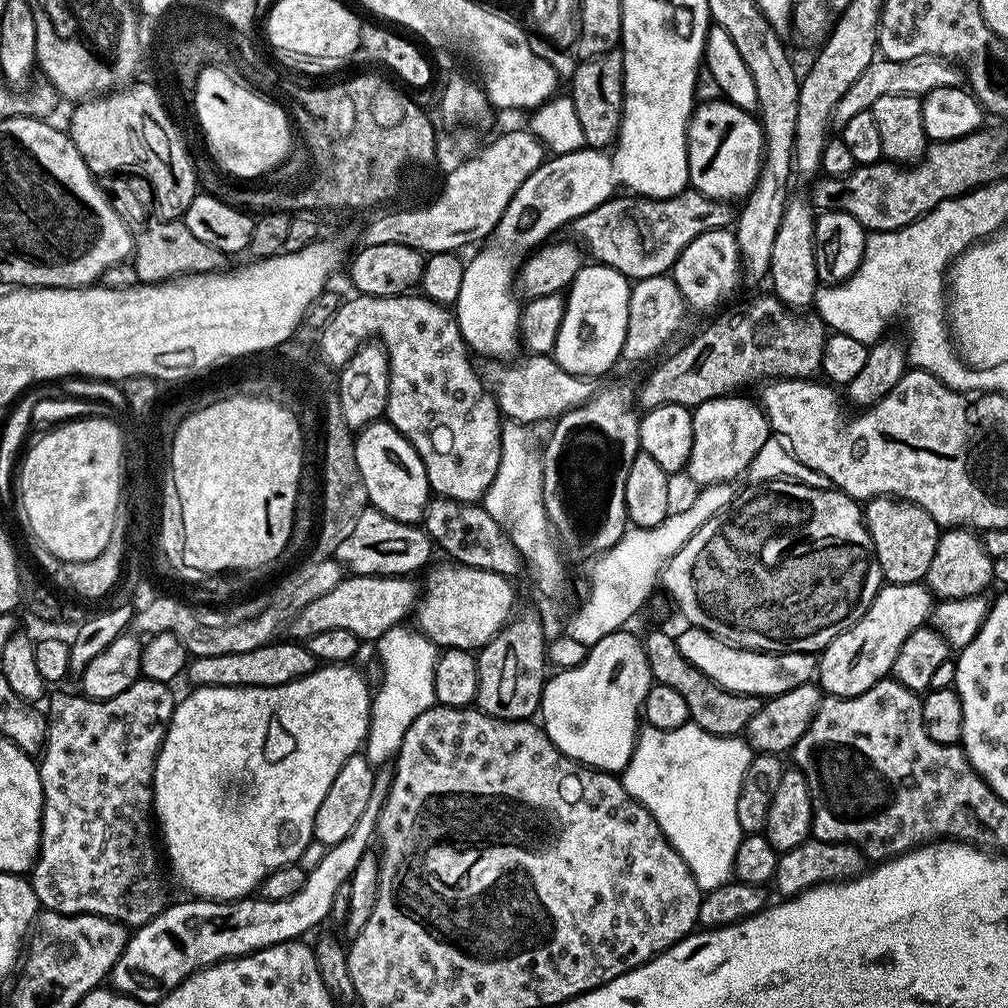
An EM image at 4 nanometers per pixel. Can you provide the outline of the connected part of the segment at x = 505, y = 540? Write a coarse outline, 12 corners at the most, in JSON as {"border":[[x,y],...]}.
{"border":[[433,497],[425,532],[461,567],[524,561],[481,503]]}

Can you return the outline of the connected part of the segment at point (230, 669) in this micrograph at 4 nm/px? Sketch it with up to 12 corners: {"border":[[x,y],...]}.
{"border":[[307,643],[189,659],[197,688],[277,688],[316,671]]}

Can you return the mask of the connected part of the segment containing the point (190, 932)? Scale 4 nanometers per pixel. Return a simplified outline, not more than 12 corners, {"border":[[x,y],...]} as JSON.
{"border":[[392,772],[294,898],[172,902],[110,984],[155,1006],[200,968],[301,939],[377,839]]}

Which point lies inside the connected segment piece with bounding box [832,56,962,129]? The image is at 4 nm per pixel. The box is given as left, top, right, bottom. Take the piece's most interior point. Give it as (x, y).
(915, 76)

